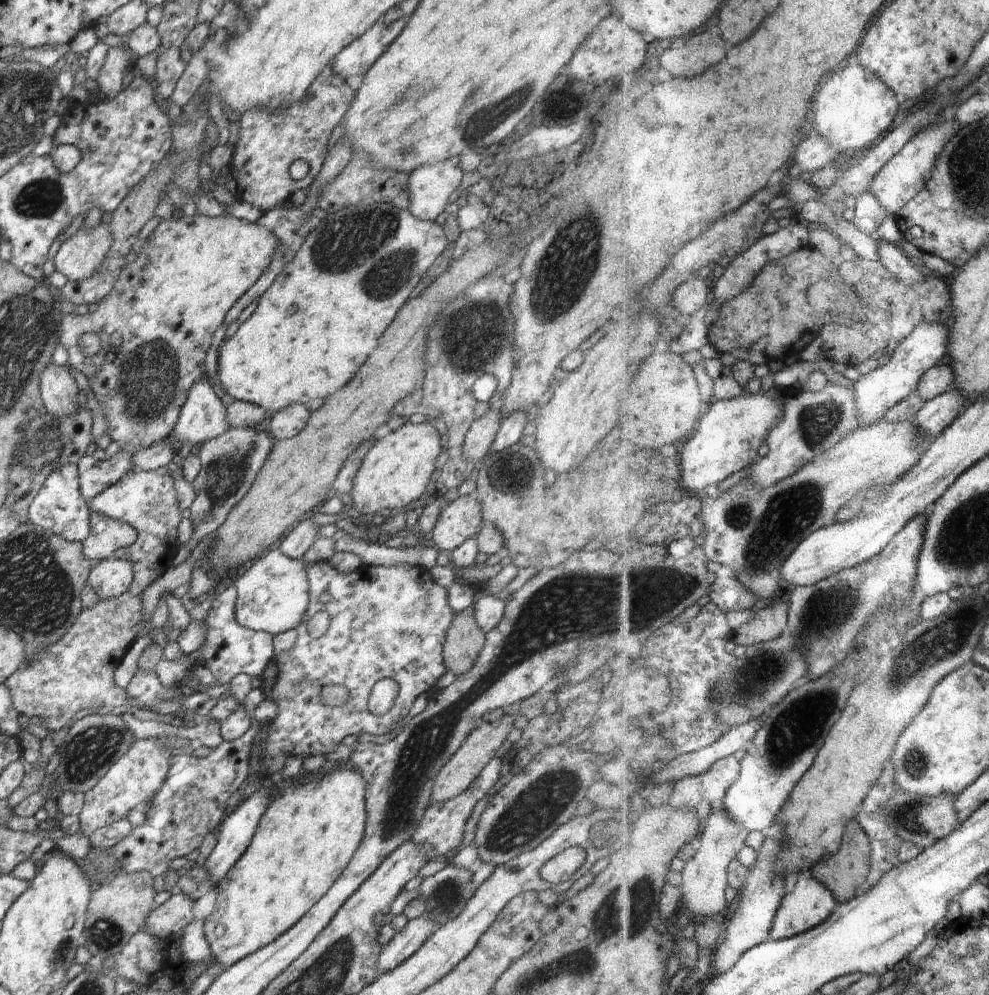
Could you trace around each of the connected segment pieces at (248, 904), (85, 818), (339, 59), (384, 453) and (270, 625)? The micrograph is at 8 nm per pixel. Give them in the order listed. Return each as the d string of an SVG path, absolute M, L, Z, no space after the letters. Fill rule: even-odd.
M330 767L326 770L325 776L322 776L322 780L310 780L306 784L300 784L300 786L294 786L284 790L278 798L271 798L271 803L268 805L264 816L260 820L258 830L252 838L250 847L244 855L230 868L230 872L218 882L217 891L218 896L216 896L216 902L214 904L214 912L207 916L204 924L204 936L206 936L206 942L210 946L210 952L212 952L212 961L219 966L230 967L236 962L243 960L245 957L248 957L250 954L256 952L260 948L271 944L285 934L316 902L320 901L320 898L330 890L334 885L334 882L342 875L342 872L346 869L346 866L350 863L354 852L360 846L362 838L364 837L365 832L365 823L366 823L366 808L365 808L365 784L362 780L362 776L356 772L354 769L347 767Z
M162 736L148 740L135 739L128 752L122 754L98 784L84 794L84 807L78 817L80 830L86 837L108 824L126 819L131 810L144 808L148 800L156 796L170 770L170 757L173 753L161 738Z
M407 18L386 24L376 22L366 34L346 46L331 62L334 74L342 80L366 74L374 62L386 52L388 46L398 38L407 24Z
M407 423L384 437L378 437L354 476L349 506L354 506L360 515L376 515L384 509L393 512L410 509L424 494L428 482L436 478L437 458L443 450L441 431L441 427L432 423Z
M272 547L266 556L250 565L233 584L237 591L234 608L236 622L254 631L268 632L272 637L296 629L306 617L310 602L306 563L302 560L290 560L277 547Z

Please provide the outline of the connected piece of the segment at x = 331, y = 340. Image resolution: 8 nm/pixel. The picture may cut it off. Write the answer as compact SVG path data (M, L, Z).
M358 204L358 206L350 206L344 208L342 212L336 214L328 214L326 218L322 218L320 226L312 230L301 248L298 248L296 256L292 258L282 274L274 280L272 286L262 294L259 299L258 308L252 316L240 325L234 336L224 339L218 348L218 378L224 390L234 398L235 401L244 401L254 406L260 406L264 412L269 415L277 411L288 408L292 404L307 403L315 398L328 399L328 396L343 388L356 376L356 372L366 362L366 358L378 346L378 340L384 333L384 330L390 326L390 322L394 320L396 314L402 309L402 306L409 300L410 294L417 284L422 281L436 261L436 258L448 247L446 234L434 221L422 221L416 216L412 216L408 209L400 209L392 204Z

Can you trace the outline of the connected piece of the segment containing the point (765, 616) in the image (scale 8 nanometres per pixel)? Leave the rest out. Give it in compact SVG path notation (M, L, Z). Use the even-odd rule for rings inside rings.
M778 600L759 610L745 625L735 630L735 643L750 646L780 638L788 626L788 602Z

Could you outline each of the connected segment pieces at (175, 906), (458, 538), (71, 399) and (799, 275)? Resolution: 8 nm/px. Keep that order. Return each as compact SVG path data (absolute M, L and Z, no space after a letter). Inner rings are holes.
M182 889L175 891L164 904L154 907L145 920L145 930L148 934L156 934L158 938L166 938L178 933L194 922L192 895Z
M474 494L459 497L454 502L445 503L441 514L436 520L436 525L432 530L432 541L440 552L452 553L460 544L464 544L468 538L475 538L482 527L482 506L476 500Z
M48 364L40 374L40 396L45 410L59 420L78 410L78 387L67 366Z
M802 248L778 262L764 262L762 274L750 292L740 294L721 306L718 321L711 326L710 344L721 354L736 349L753 349L765 353L768 359L781 362L799 356L801 352L822 334L822 326L828 322L808 302L808 288L816 284L820 276L832 278L840 270L816 248ZM822 264L830 264L822 272Z

